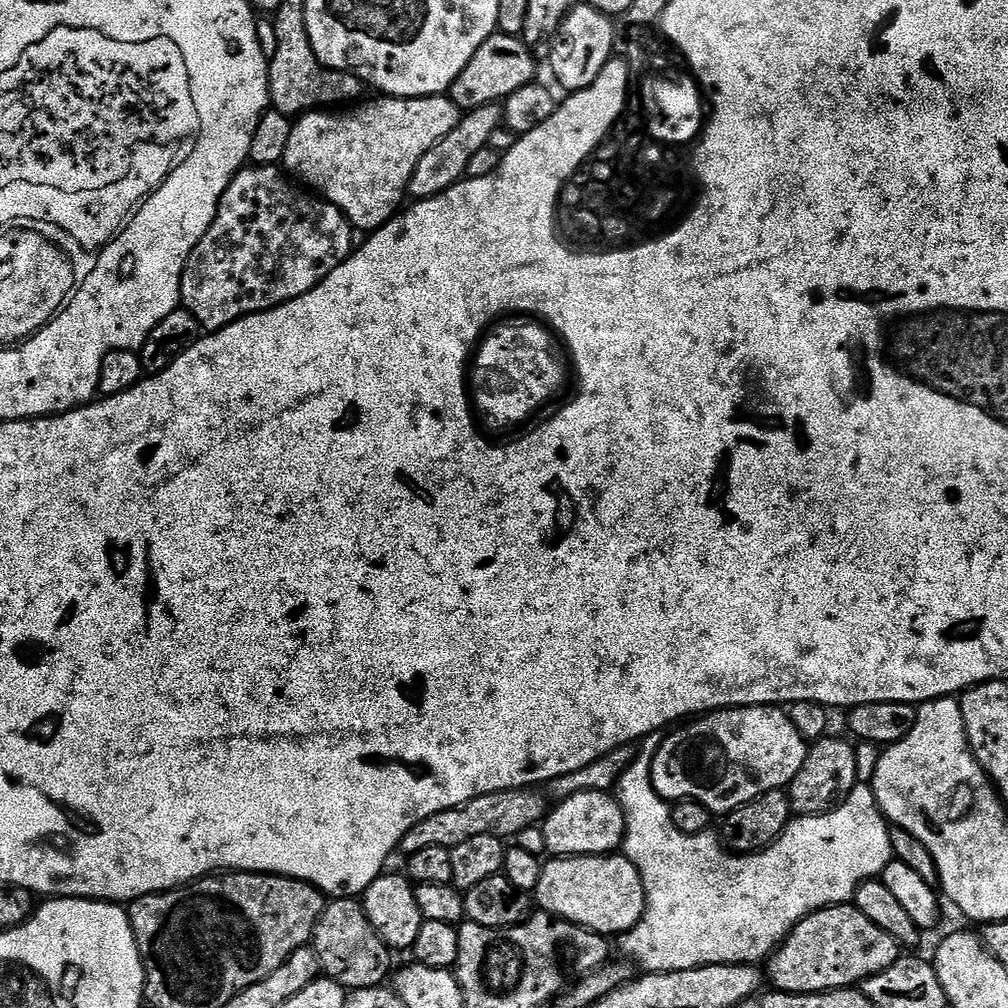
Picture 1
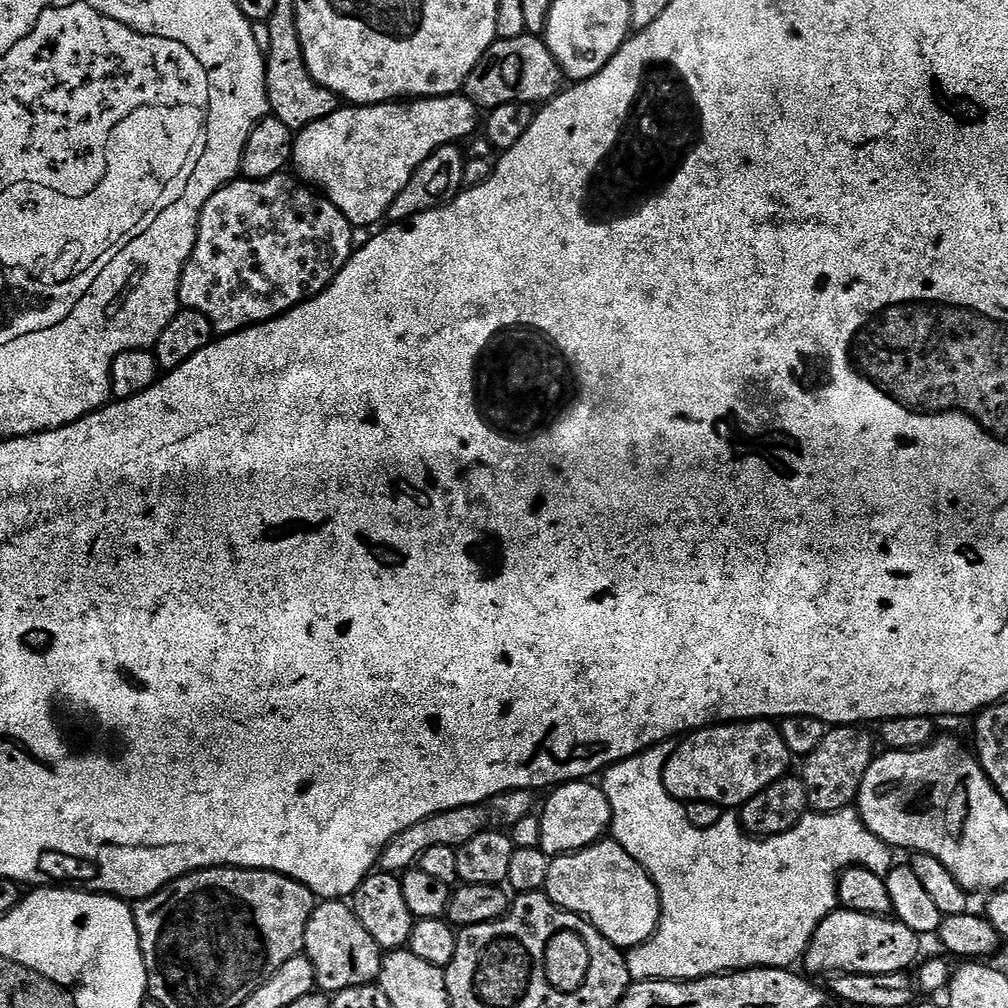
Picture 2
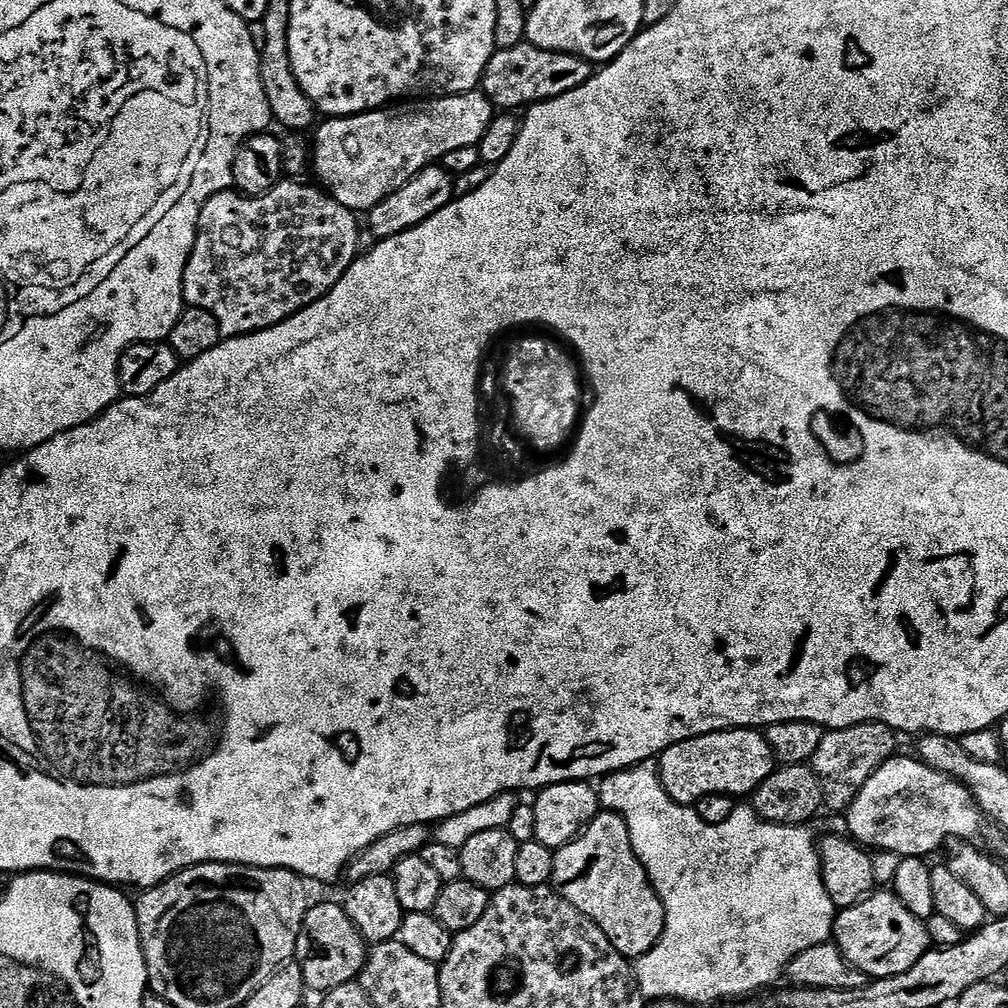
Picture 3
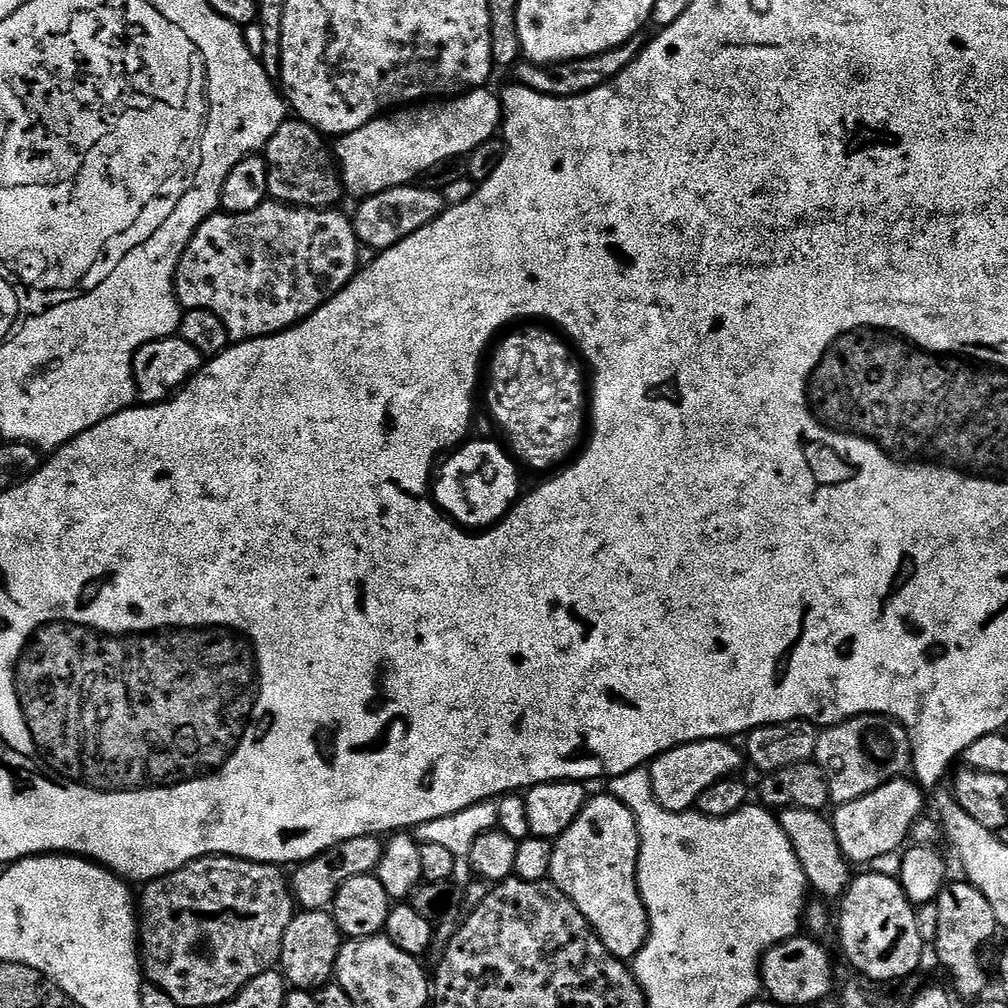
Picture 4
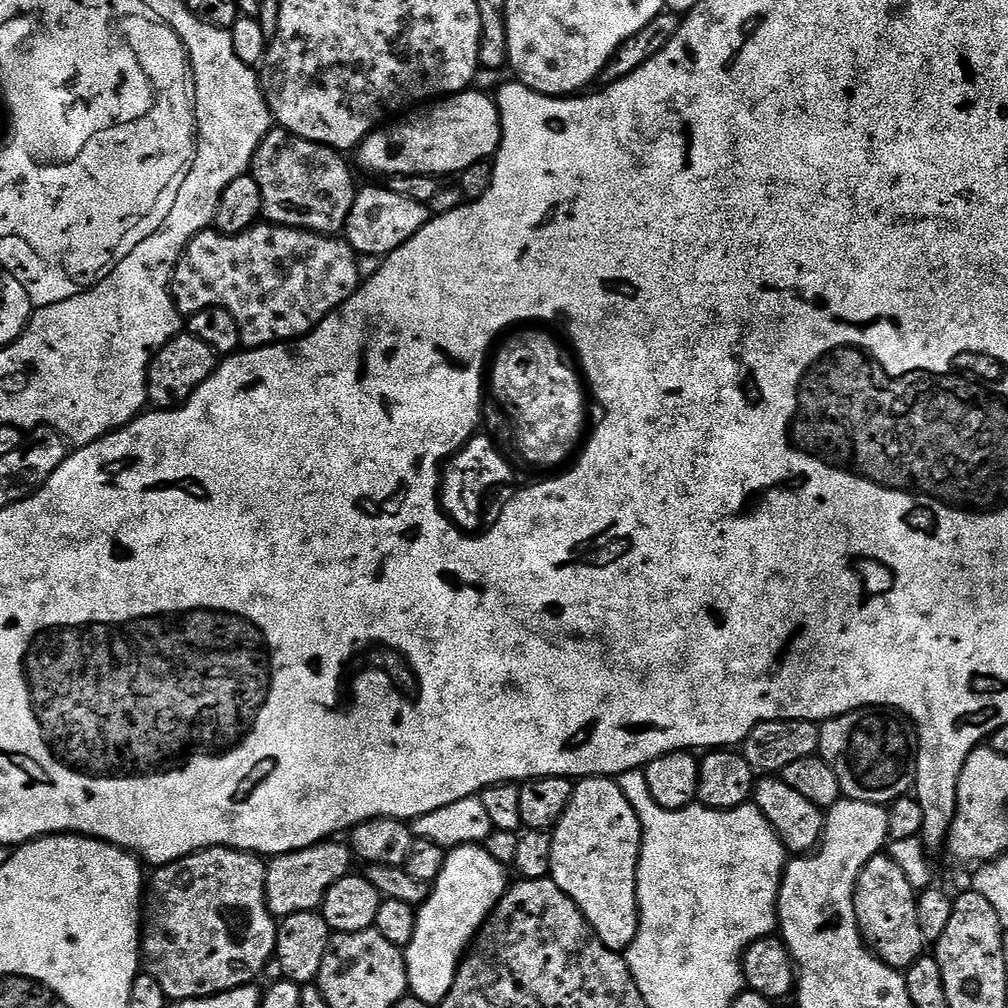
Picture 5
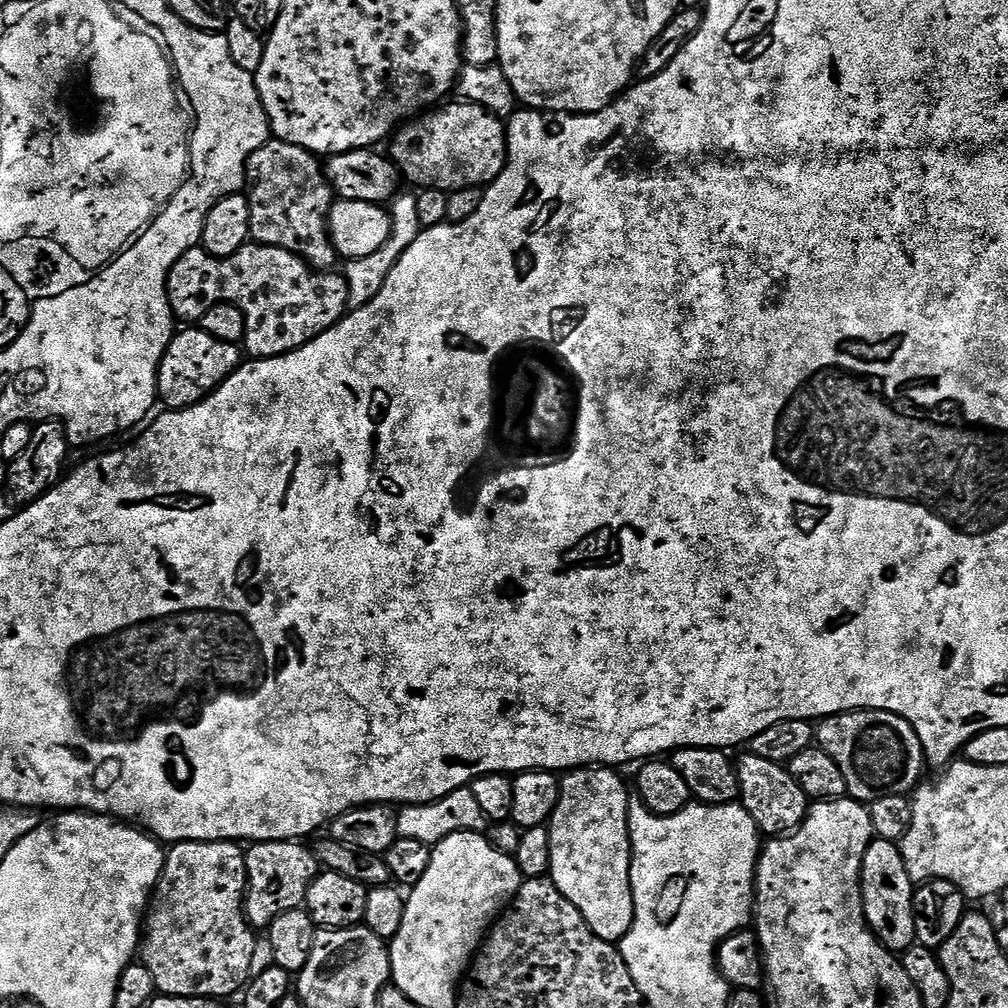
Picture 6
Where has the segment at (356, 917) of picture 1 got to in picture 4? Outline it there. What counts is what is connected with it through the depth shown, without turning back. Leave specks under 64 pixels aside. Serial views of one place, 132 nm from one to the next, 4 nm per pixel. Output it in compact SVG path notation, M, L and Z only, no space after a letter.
M297 911L293 915L290 926L286 926L286 934L282 934L278 970L293 989L321 988L323 984L333 979L341 943L342 937L331 911Z

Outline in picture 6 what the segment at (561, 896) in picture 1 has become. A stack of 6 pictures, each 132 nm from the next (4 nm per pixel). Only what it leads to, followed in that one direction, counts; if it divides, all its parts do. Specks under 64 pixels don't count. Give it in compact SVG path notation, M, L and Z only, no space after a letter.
M612 766L573 768L559 777L560 797L547 825L550 834L550 878L558 890L586 918L590 930L606 942L623 940L634 922L634 894L632 893L632 839L628 829L630 788L624 785L617 769Z

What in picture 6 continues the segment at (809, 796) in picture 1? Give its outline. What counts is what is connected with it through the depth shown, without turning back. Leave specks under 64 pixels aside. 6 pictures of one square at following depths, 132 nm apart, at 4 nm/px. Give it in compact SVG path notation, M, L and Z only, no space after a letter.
M865 708L859 712L843 712L837 716L823 717L814 728L815 743L830 758L834 758L838 770L842 770L842 778L846 778L848 796L861 802L871 802L878 798L886 798L890 794L908 796L921 783L926 761L924 747L910 722L893 712L883 712L873 708Z

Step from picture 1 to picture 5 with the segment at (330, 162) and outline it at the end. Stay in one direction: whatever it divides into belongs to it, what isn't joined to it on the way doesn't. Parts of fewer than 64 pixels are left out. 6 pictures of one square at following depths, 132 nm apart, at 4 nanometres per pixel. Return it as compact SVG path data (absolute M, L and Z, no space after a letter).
M465 90L425 103L403 118L385 123L360 143L358 155L366 171L377 172L384 178L404 175L445 178L455 177L483 160L491 161L499 148L500 112L495 99L484 90Z

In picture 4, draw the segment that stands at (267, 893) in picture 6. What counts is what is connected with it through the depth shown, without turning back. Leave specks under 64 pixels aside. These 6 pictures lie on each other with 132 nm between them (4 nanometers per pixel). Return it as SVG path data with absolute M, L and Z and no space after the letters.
M379 835L359 836L346 842L338 842L330 850L318 854L313 860L305 860L291 873L290 887L295 903L303 911L318 912L327 909L332 899L338 894L342 882L350 882L350 878L373 875L378 862L384 853L385 841Z

